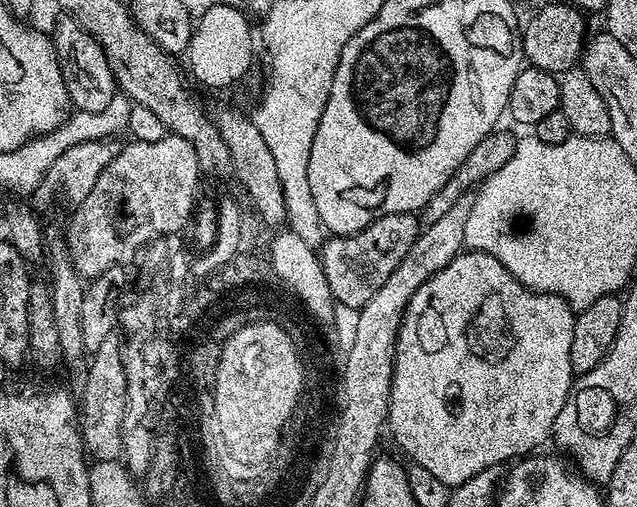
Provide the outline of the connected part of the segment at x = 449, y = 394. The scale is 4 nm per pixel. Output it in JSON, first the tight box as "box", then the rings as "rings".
{"box":[389,251,576,487],"rings":[[[470,251],[456,255],[444,269],[433,275],[433,279],[419,288],[417,295],[413,295],[403,311],[403,322],[395,344],[395,382],[391,384],[389,429],[395,432],[395,441],[403,448],[404,455],[412,457],[410,460],[414,464],[429,471],[433,479],[441,479],[441,483],[454,487],[473,479],[473,475],[481,471],[502,466],[502,461],[511,463],[538,450],[535,448],[546,437],[548,440],[552,436],[557,415],[561,415],[561,407],[565,407],[567,397],[571,394],[571,348],[576,316],[576,310],[571,308],[564,297],[552,293],[535,293],[532,289],[525,288],[493,255]]]}

